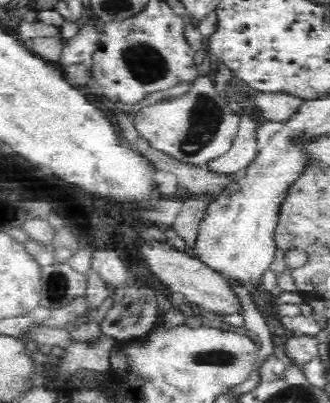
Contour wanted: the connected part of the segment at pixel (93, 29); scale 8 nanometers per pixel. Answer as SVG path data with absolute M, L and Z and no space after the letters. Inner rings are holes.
M95 23L79 26L77 34L65 41L60 62L63 65L73 65L73 63L90 61L99 41L100 34Z

